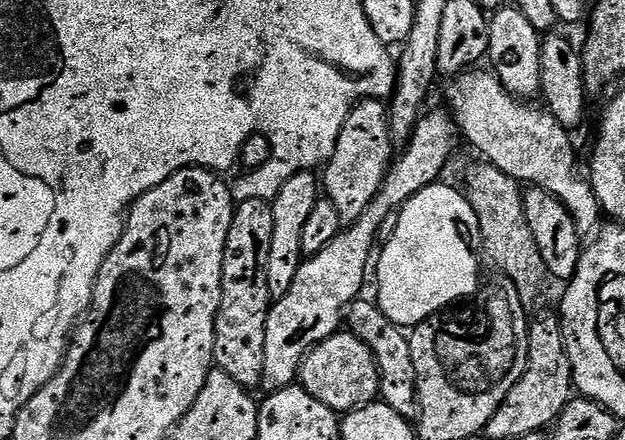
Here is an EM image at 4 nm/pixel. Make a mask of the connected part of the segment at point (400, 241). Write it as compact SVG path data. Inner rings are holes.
M445 182L426 186L408 199L399 209L398 228L394 236L379 249L380 261L375 261L375 303L390 322L411 330L435 312L471 298L481 287L482 261L480 223L467 195Z

